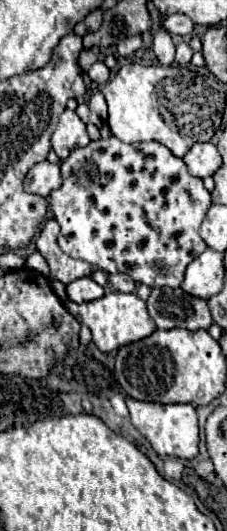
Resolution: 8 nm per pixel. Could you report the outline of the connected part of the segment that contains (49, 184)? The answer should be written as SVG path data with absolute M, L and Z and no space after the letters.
M42 161L38 165L34 165L26 177L24 177L24 191L26 193L34 193L40 197L48 197L50 191L58 189L62 183L60 177L60 167L50 163L50 161Z

